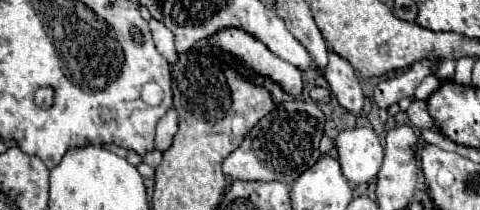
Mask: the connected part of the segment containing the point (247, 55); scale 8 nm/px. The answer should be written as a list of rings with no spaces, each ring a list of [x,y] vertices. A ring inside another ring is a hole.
[[[225,29],[225,33],[217,33],[217,37],[209,37],[209,43],[221,47],[223,51],[229,51],[237,59],[241,59],[245,67],[253,69],[255,73],[271,77],[287,93],[301,95],[301,89],[303,89],[301,71],[295,65],[273,55],[255,37],[241,33],[241,29]]]

